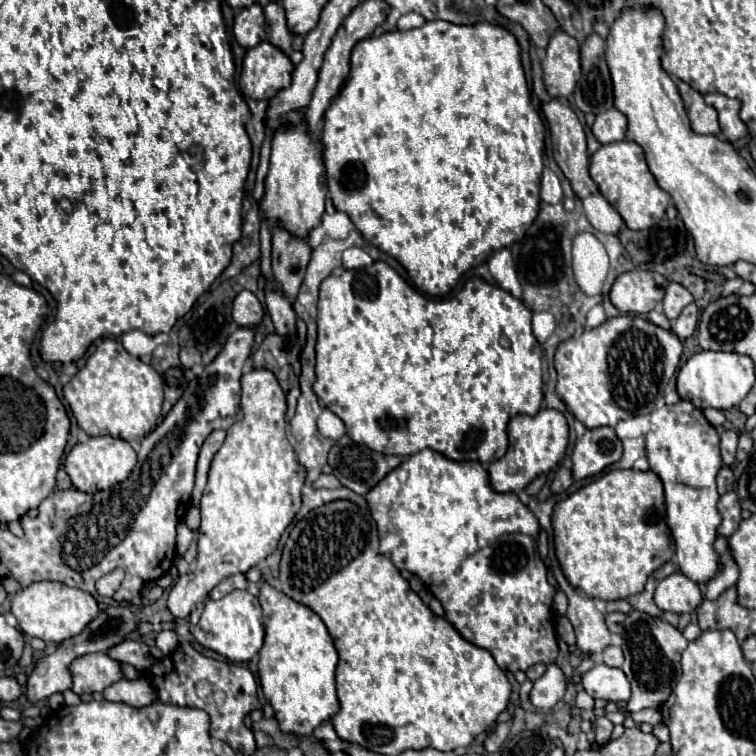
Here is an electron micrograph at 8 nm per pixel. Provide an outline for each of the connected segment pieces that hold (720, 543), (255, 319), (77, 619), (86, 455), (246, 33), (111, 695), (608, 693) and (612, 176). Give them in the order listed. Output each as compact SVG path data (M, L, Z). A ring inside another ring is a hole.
M717 537L713 547L719 555L719 571L711 581L707 581L705 599L717 599L723 591L731 589L739 577L739 569L735 567L735 561L731 559L731 549L727 547L727 537Z
M243 289L233 301L233 321L241 327L255 327L261 323L261 319L263 319L263 307L259 299L251 291Z
M37 581L17 591L17 595L11 601L11 613L17 617L19 627L25 635L39 637L47 643L61 643L79 635L87 627L87 623L91 623L97 617L99 607L97 601L81 589L73 589L57 581Z
M105 435L105 437L91 437L87 443L77 443L65 457L65 471L71 477L75 489L83 493L97 493L117 483L123 483L131 475L135 463L137 463L137 453L127 441Z
M259 3L241 9L235 15L235 25L233 25L233 35L237 39L237 43L245 49L255 47L257 43L265 41L265 17L263 17L263 9Z
M121 679L121 681L105 687L103 697L107 701L129 703L133 707L147 707L153 701L157 701L155 691L151 691L151 685L147 683L147 679L135 679L135 681Z
M597 663L593 669L581 675L583 689L593 699L607 699L615 703L625 703L631 695L631 685L621 669L607 667L605 663Z
M615 141L609 145L601 145L591 155L589 173L599 187L599 193L617 209L617 213L623 217L629 229L641 231L641 229L653 227L665 215L665 209L671 197L657 185L653 173L647 167L643 149L637 143Z

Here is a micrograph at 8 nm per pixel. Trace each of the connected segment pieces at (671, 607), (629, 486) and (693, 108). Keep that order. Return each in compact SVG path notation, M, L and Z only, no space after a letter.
M681 571L671 573L663 581L659 581L655 589L655 603L661 611L673 613L691 613L701 605L703 597L699 585L685 577Z
M613 469L553 507L553 543L561 571L573 587L603 601L643 591L647 577L667 563L675 545L665 523L663 483L653 471Z
M675 81L677 83L677 89L685 101L685 109L687 109L687 115L691 119L691 127L695 133L709 133L709 135L719 135L721 133L721 127L719 127L719 121L717 121L717 111L707 105L701 97L701 93L697 93L695 89L691 89L687 83L683 81Z

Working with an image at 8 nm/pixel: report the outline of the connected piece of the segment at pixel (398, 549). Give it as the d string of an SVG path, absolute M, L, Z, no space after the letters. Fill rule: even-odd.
M423 449L415 455L411 455L407 461L403 461L395 471L391 471L385 479L381 479L367 495L365 495L367 503L369 503L369 511L371 517L377 523L377 533L379 533L379 553L389 557L393 561L393 565L397 569L407 569L411 573L417 573L417 577L427 585L427 589L441 601L441 605L445 607L445 617L447 621L473 645L487 649L493 659L497 661L497 665L503 671L527 671L531 665L535 663L551 663L557 657L557 637L555 637L555 617L551 611L551 603L553 603L553 595L555 589L549 585L547 581L547 569L537 553L537 539L539 539L539 521L535 519L535 515L519 501L519 497L515 493L497 493L491 489L489 485L489 475L487 471L481 467L479 461L451 461L447 457L443 457L441 453L433 451L433 449Z

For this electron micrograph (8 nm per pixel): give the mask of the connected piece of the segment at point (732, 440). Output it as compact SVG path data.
M725 431L721 435L721 459L727 467L731 467L735 463L735 451L737 451L737 433L735 431Z

